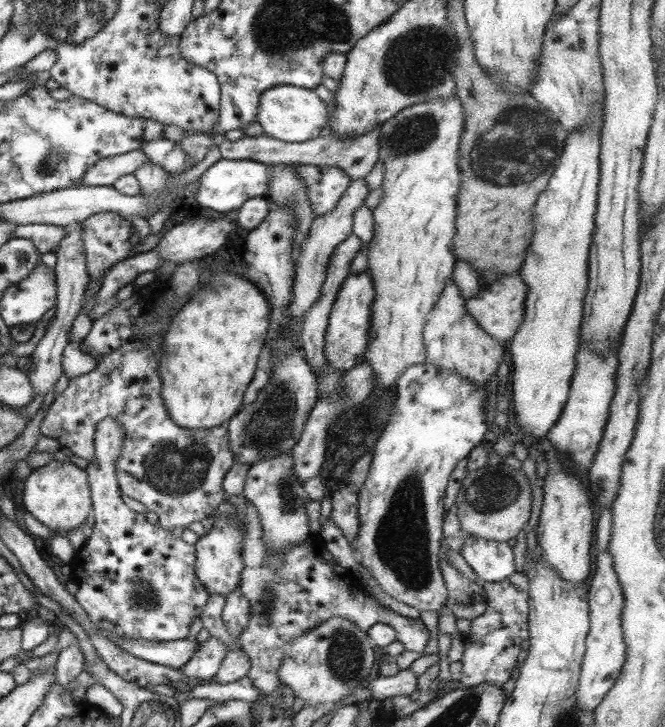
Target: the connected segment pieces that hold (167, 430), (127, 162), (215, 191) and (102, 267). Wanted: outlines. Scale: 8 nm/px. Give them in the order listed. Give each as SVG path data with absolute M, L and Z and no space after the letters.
M128 340L101 358L93 370L68 380L67 387L49 404L39 432L71 451L79 460L91 461L94 454L92 438L97 423L105 417L117 421L123 427L124 438L115 462L119 491L155 513L157 526L162 530L172 531L174 528L187 529L192 522L201 522L203 518L213 515L225 498L222 481L234 461L228 448L225 424L204 429L183 429L169 418L159 394L161 379L157 375L158 361L159 357L145 342Z
M139 150L125 152L115 156L107 156L93 163L81 178L85 186L112 186L114 180L125 174L133 174L141 164L144 164L145 154Z
M220 158L202 172L198 178L199 187L195 200L201 208L211 208L215 212L237 211L248 198L265 198L269 183L269 165L255 160L225 160Z
M103 212L81 221L81 243L85 251L88 278L101 278L114 264L125 260L135 245L135 235L129 235L128 219Z

